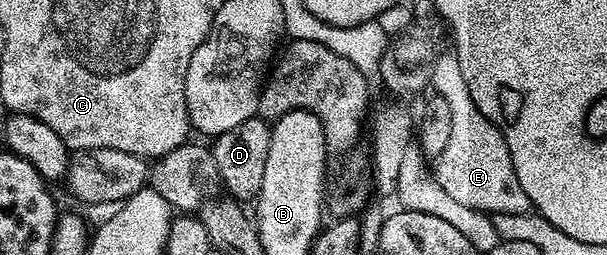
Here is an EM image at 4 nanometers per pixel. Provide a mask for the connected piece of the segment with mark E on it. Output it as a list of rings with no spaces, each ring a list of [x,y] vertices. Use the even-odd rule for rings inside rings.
[[[439,52],[430,72],[430,85],[433,92],[442,97],[452,111],[452,135],[448,135],[444,151],[436,158],[435,165],[438,166],[432,169],[440,187],[444,187],[444,191],[448,191],[452,199],[464,203],[464,207],[472,207],[482,213],[530,213],[530,200],[528,195],[524,195],[524,187],[520,187],[520,179],[516,179],[512,155],[508,155],[502,132],[472,103],[468,85],[460,75],[460,63],[453,52]]]

